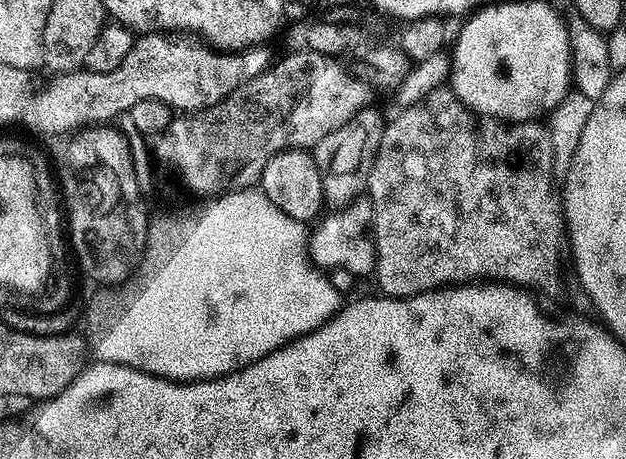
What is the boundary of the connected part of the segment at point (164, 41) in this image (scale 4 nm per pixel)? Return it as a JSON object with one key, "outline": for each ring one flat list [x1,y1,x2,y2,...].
{"outline":[[148,32,136,39,133,50,129,50,129,54,125,54,125,62,121,62,121,66,117,66,117,70,108,72,76,70,58,75,55,78,56,81,48,88,41,92,36,91,30,97,31,113,27,116,28,126,43,136,59,136,62,132,71,134,88,126,106,125,111,122,107,120,117,119,122,112,123,115,130,113,131,108,137,106,137,102,145,102,145,98,165,102,173,110,176,104,183,104,183,92,187,92,187,104,191,104,191,96,195,96,195,100,199,100,199,104,205,104,211,108,243,85,244,80,259,75,273,63,273,55,271,56,267,46,254,46,243,50,243,60,215,60,215,50,202,43,199,43,200,45,186,44,183,40,186,39,176,38,171,34]]}

